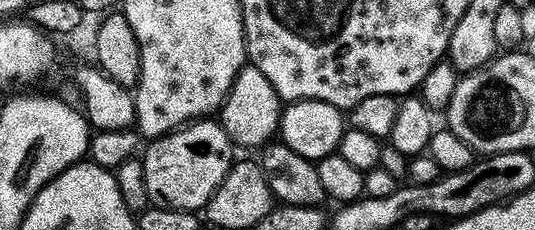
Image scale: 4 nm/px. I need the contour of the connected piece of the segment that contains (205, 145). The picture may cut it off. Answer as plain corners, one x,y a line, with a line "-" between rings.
197,119
181,125
165,137
155,138
149,145
152,146
142,153
148,200
165,209
203,210
228,174
228,166
233,160
234,143
216,119

